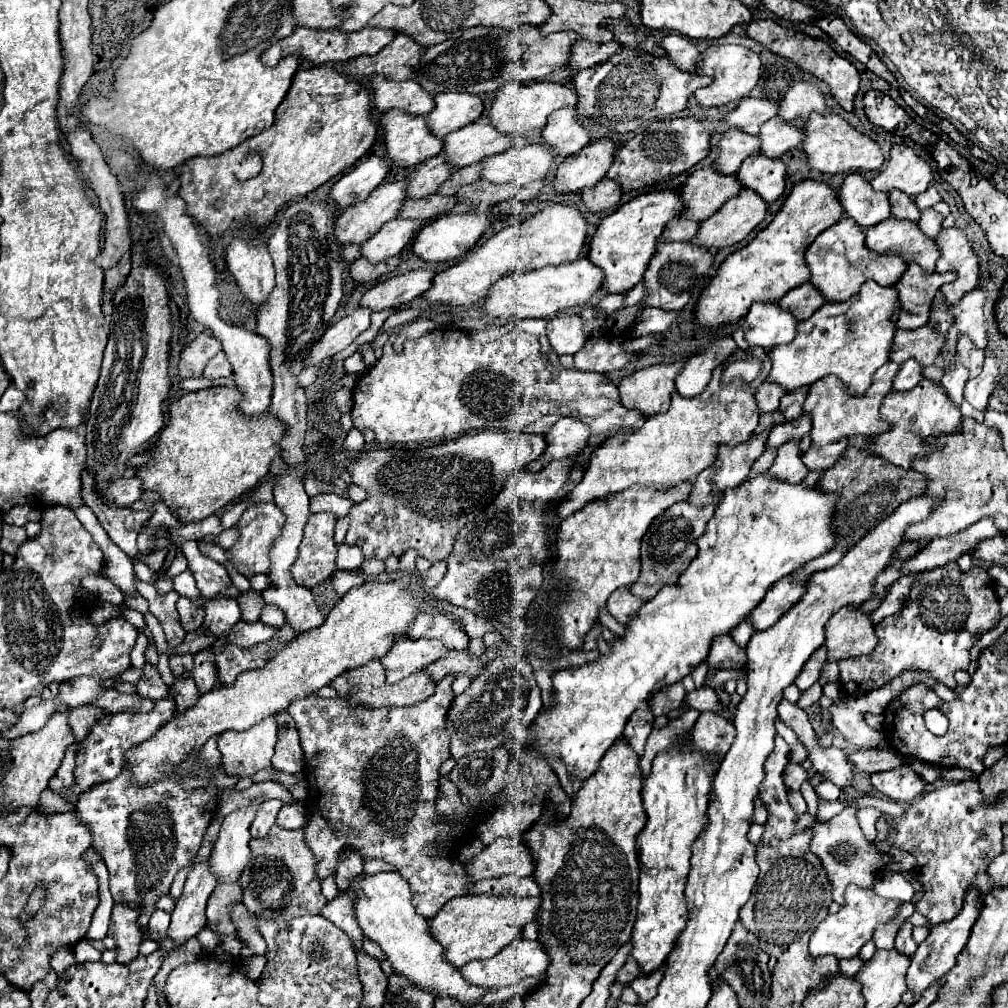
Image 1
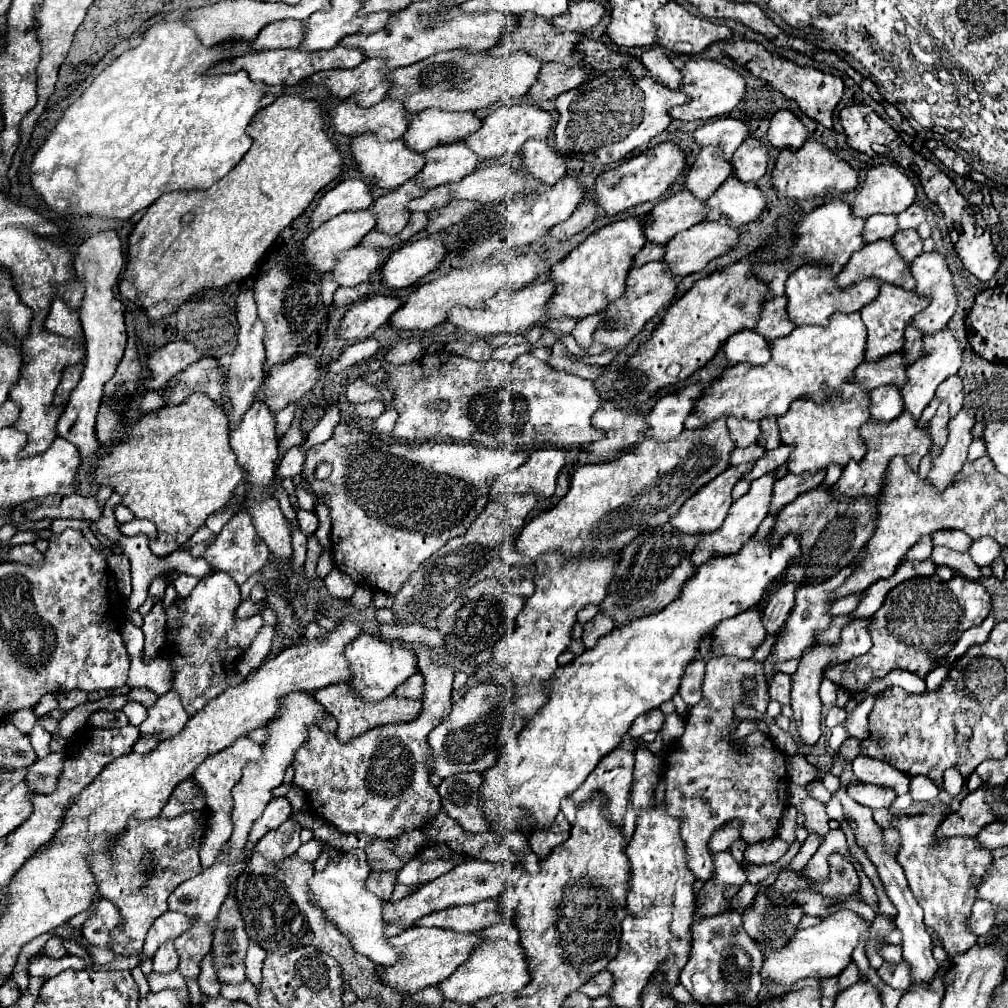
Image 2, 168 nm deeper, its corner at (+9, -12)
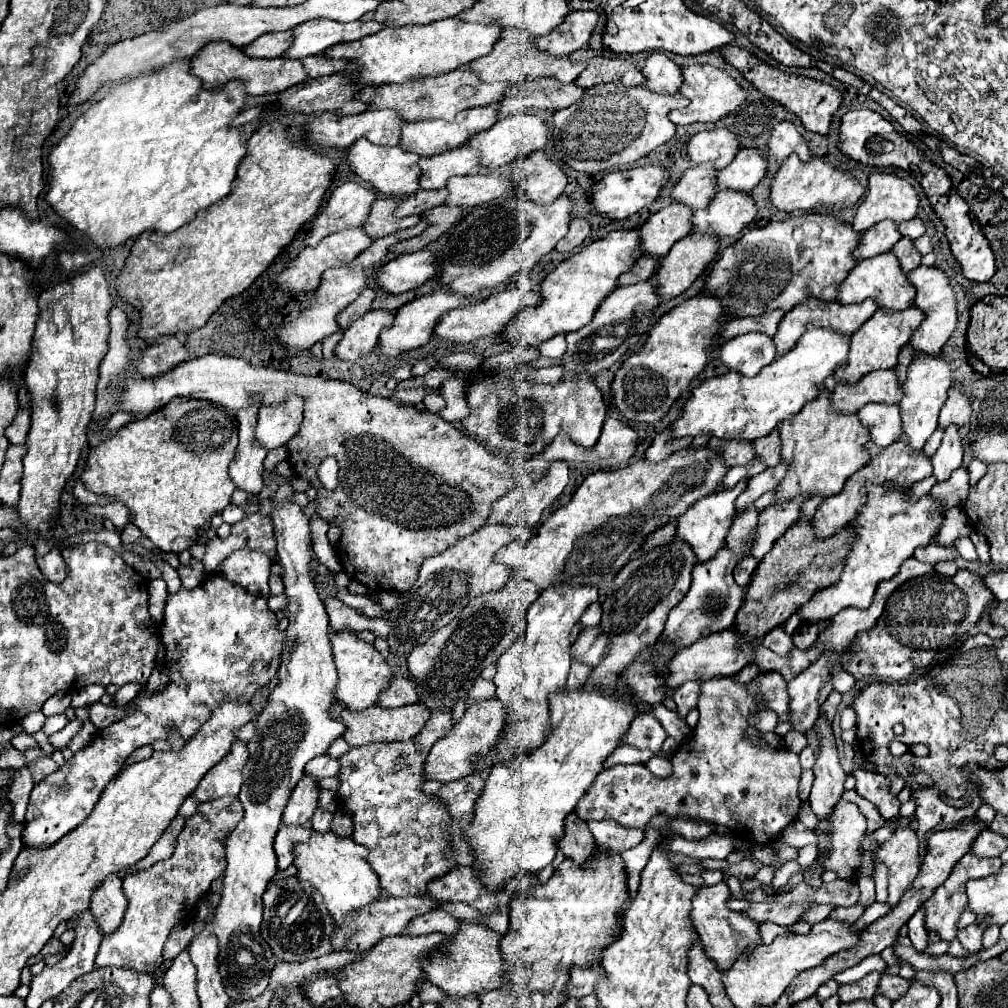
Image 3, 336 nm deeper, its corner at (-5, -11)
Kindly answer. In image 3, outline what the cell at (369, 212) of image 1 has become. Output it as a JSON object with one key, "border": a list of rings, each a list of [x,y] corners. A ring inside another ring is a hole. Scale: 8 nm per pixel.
{"border":[[[353,227],[353,229],[343,229],[337,233],[331,233],[329,237],[321,239],[321,243],[317,247],[305,247],[289,265],[287,269],[277,277],[277,289],[281,291],[289,291],[289,293],[307,293],[307,291],[315,291],[321,275],[329,269],[329,267],[341,267],[343,263],[351,263],[361,251],[365,251],[371,245],[373,239],[369,239],[365,235],[365,231],[361,227]]]}

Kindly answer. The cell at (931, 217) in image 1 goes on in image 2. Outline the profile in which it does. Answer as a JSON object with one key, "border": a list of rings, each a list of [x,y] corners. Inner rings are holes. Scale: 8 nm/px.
{"border":[[[899,230],[893,238],[899,254],[907,260],[913,262],[921,252],[923,252],[923,240],[919,238],[917,230]]]}

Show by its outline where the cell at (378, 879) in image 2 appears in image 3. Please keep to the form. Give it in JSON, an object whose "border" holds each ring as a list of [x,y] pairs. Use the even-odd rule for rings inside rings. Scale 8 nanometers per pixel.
{"border":[[[449,711],[431,713],[429,721],[411,741],[371,743],[351,749],[341,761],[339,799],[355,819],[353,841],[367,847],[367,861],[379,875],[381,887],[391,897],[423,895],[431,879],[445,875],[455,865],[443,855],[449,847],[451,817],[433,795],[421,793],[423,765],[431,747],[453,727]]]}

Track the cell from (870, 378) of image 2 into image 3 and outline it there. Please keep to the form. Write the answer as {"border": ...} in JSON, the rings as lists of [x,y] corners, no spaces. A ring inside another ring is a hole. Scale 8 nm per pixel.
{"border":[[[879,369],[873,371],[871,375],[865,375],[855,385],[843,385],[837,383],[833,395],[831,395],[831,407],[837,413],[851,415],[857,413],[859,407],[867,403],[885,403],[885,405],[895,405],[899,403],[901,397],[901,385],[897,383],[895,371],[893,369]]]}

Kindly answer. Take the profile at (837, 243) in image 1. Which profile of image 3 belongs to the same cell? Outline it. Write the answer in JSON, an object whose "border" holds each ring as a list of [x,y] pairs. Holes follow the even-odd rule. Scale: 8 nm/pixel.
{"border":[[[807,299],[805,303],[793,307],[793,311],[785,313],[781,323],[779,323],[779,329],[773,337],[775,341],[775,347],[777,347],[777,353],[783,355],[787,353],[795,341],[807,331],[807,325],[813,325],[813,327],[831,327],[831,331],[843,331],[843,335],[853,335],[873,313],[875,313],[877,305],[875,301],[867,299],[863,303],[855,303],[855,305],[839,305],[839,303],[821,303],[819,299]]]}

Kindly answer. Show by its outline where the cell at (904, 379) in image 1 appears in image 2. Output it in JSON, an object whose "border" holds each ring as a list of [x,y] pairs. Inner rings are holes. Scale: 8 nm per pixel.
{"border":[[[893,384],[871,390],[871,420],[891,422],[903,412],[901,408],[901,390]]]}

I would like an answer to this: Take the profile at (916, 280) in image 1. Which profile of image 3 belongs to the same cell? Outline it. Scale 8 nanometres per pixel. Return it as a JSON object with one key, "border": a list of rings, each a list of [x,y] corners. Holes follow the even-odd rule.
{"border":[[[909,307],[905,311],[891,311],[883,313],[881,309],[875,311],[875,315],[863,323],[863,327],[851,337],[851,351],[847,355],[847,367],[839,367],[835,371],[837,383],[857,383],[863,375],[877,371],[877,369],[893,369],[897,365],[897,353],[903,345],[909,343],[911,333],[921,325],[923,311],[917,307]]]}

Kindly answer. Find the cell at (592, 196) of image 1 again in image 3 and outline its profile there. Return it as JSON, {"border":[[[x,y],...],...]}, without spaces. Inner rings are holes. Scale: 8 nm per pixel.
{"border":[[[573,219],[573,221],[569,223],[569,233],[567,233],[567,237],[565,237],[563,241],[559,241],[555,249],[567,253],[567,251],[579,247],[579,245],[589,237],[589,233],[591,233],[589,221],[585,221],[585,219]]]}

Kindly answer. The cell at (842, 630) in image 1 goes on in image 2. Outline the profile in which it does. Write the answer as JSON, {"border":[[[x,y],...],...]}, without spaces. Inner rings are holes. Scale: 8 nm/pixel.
{"border":[[[817,644],[815,648],[809,648],[797,666],[797,672],[793,674],[793,690],[791,690],[791,708],[795,712],[797,730],[805,744],[815,744],[821,736],[821,700],[819,700],[819,686],[825,678],[825,668],[833,662],[833,646],[831,644]]]}

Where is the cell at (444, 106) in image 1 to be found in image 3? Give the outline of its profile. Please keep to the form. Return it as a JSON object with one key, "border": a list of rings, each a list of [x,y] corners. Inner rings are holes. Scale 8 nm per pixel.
{"border":[[[483,105],[483,107],[475,107],[475,109],[461,111],[453,121],[427,119],[427,121],[417,121],[417,123],[405,123],[403,125],[403,131],[401,131],[399,145],[405,151],[417,153],[421,157],[439,155],[439,153],[445,153],[449,149],[455,149],[455,147],[467,143],[473,135],[491,129],[495,125],[495,121],[497,121],[497,105]]]}

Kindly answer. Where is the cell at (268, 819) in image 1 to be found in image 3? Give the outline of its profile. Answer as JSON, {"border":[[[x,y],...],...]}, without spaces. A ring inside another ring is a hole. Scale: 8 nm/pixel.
{"border":[[[305,773],[305,777],[295,785],[295,789],[289,795],[287,807],[283,811],[283,823],[285,825],[307,823],[317,809],[317,795],[319,795],[317,779]]]}

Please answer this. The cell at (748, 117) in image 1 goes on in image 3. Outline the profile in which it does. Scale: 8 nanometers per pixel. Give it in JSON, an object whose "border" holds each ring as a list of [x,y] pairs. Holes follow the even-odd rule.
{"border":[[[727,129],[701,131],[693,135],[685,145],[685,155],[693,163],[713,161],[715,169],[729,165],[737,151],[739,151],[739,139]]]}

